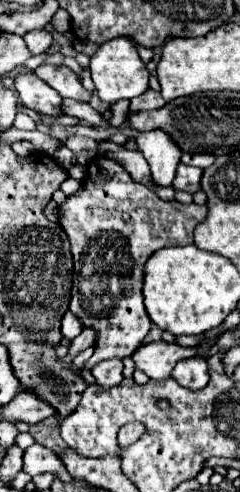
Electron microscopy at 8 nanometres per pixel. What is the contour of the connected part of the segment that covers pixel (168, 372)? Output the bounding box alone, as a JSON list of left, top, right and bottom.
[132,340,218,380]

